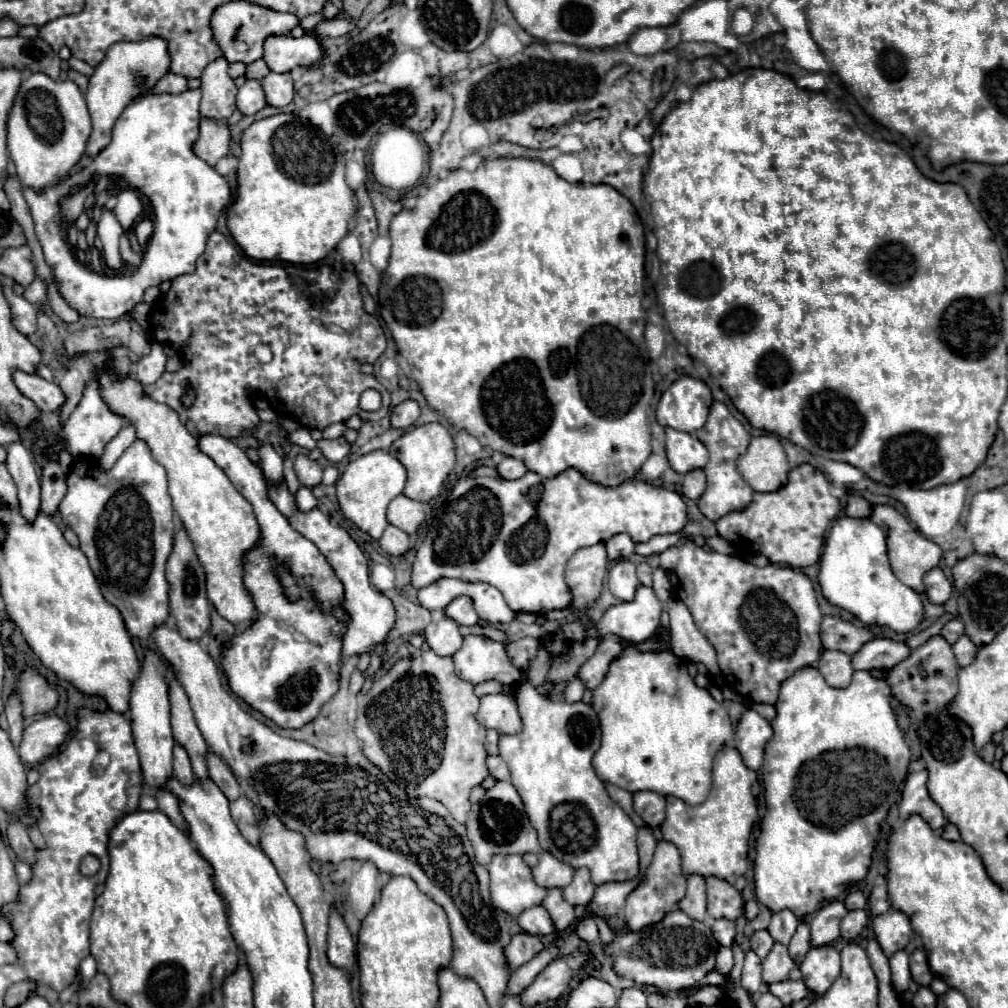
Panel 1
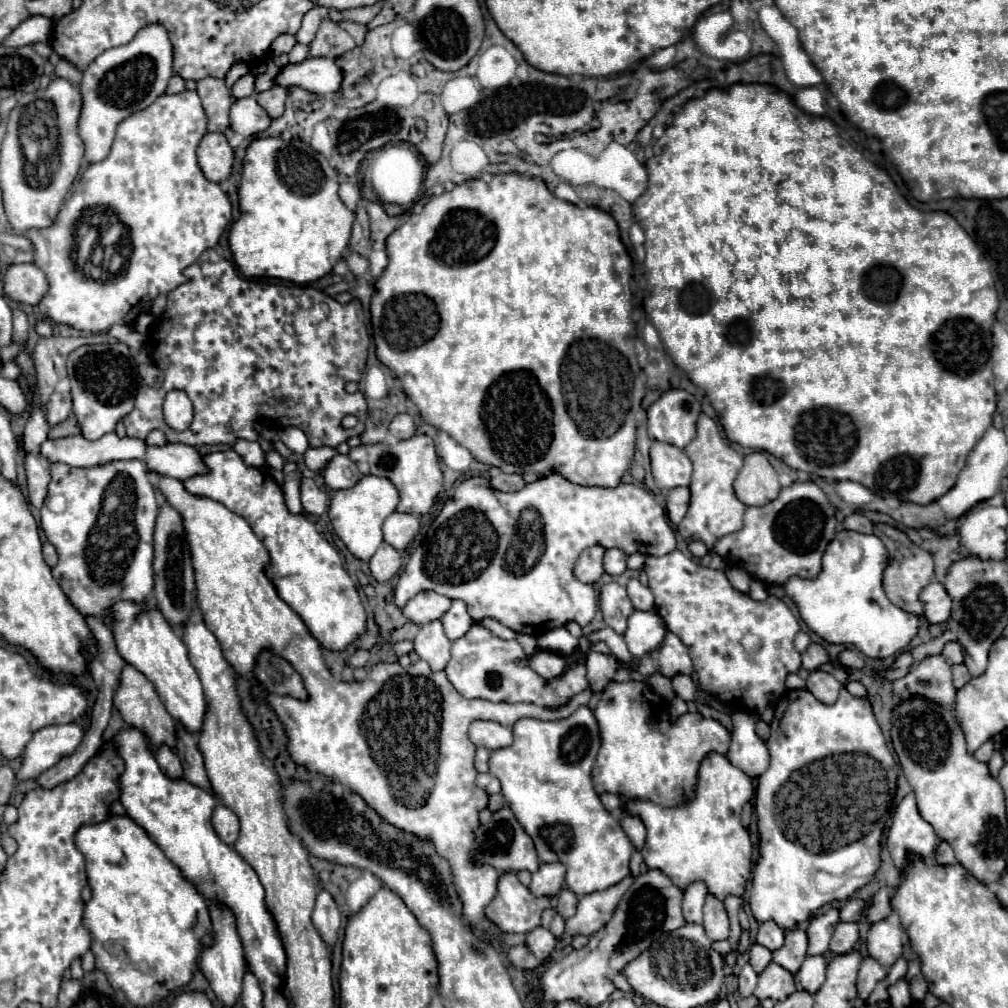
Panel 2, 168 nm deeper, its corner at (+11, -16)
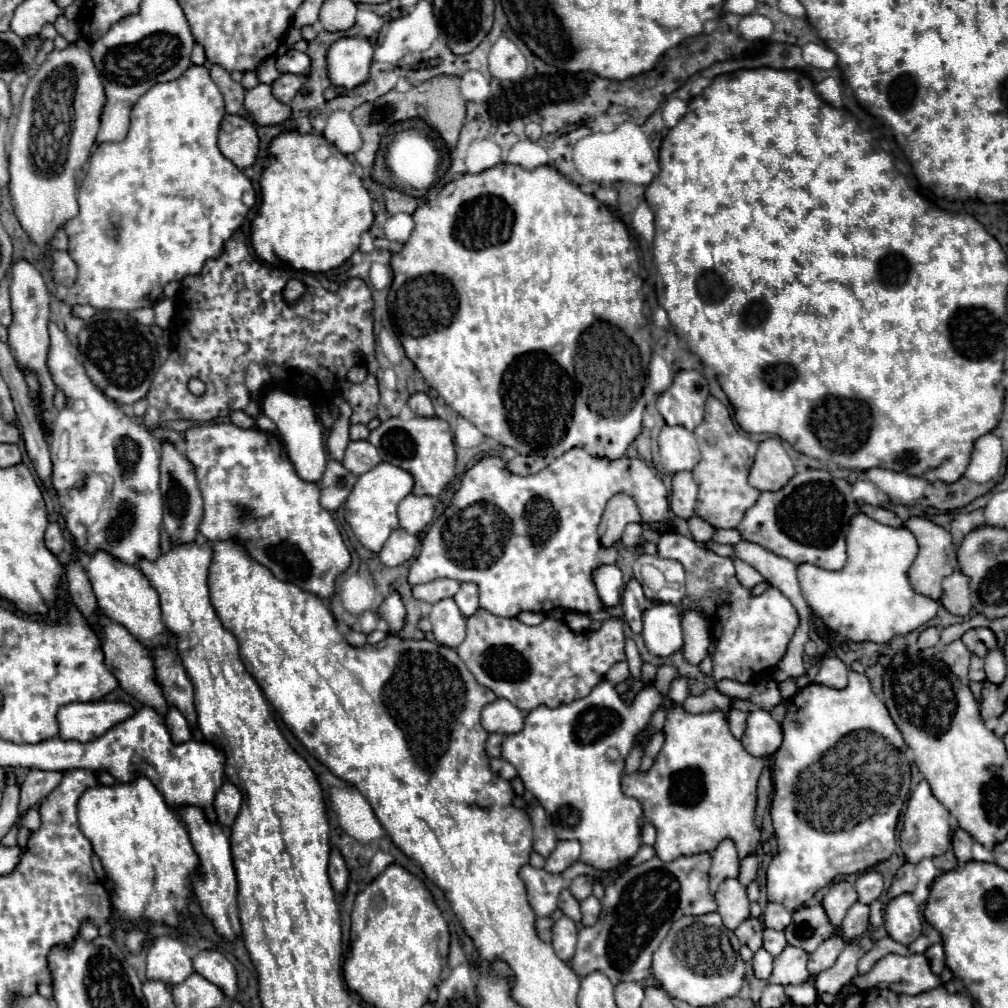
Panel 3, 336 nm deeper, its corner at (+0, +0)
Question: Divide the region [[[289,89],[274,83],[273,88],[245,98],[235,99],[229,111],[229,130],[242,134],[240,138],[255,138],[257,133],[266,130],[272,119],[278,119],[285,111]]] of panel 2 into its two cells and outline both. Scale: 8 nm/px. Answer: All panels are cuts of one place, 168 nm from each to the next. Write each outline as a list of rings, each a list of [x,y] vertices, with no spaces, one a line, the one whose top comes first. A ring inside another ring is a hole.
[[[274,83],[273,88],[255,93],[255,98],[270,119],[278,119],[285,111],[285,102],[289,94],[289,89]]]
[[[255,95],[235,99],[229,111],[229,130],[242,134],[240,138],[255,138],[257,133],[266,130],[272,123],[270,116],[258,105]]]

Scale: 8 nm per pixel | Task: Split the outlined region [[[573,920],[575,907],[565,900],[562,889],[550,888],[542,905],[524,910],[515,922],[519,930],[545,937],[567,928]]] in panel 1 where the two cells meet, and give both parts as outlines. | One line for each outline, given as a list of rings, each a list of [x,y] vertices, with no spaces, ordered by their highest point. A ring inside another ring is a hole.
[[[548,889],[547,897],[543,900],[542,906],[552,916],[553,923],[558,931],[567,928],[575,920],[575,907],[565,900],[562,889]]]
[[[542,905],[524,910],[515,919],[515,922],[516,924],[519,923],[519,927],[517,927],[519,930],[540,937],[550,936],[558,931],[553,923],[552,916],[549,915],[547,909]]]

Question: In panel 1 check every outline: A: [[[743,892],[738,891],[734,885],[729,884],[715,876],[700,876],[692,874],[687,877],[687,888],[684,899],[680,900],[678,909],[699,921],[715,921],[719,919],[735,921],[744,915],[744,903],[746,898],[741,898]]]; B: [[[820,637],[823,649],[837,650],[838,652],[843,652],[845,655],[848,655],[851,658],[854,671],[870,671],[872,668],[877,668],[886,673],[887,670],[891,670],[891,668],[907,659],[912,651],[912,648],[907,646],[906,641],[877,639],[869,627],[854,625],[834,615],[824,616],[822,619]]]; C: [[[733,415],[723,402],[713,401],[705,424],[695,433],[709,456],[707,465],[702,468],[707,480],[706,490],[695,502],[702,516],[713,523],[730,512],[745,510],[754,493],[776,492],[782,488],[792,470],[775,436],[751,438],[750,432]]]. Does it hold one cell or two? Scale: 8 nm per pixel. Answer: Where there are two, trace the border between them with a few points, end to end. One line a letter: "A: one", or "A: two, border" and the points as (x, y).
A: two, border (706, 879), (706, 914), (709, 919)
B: two, border (876, 638), (869, 639), (850, 657)
C: two, border (751, 438), (744, 453), (737, 460), (736, 467), (744, 481), (754, 492)

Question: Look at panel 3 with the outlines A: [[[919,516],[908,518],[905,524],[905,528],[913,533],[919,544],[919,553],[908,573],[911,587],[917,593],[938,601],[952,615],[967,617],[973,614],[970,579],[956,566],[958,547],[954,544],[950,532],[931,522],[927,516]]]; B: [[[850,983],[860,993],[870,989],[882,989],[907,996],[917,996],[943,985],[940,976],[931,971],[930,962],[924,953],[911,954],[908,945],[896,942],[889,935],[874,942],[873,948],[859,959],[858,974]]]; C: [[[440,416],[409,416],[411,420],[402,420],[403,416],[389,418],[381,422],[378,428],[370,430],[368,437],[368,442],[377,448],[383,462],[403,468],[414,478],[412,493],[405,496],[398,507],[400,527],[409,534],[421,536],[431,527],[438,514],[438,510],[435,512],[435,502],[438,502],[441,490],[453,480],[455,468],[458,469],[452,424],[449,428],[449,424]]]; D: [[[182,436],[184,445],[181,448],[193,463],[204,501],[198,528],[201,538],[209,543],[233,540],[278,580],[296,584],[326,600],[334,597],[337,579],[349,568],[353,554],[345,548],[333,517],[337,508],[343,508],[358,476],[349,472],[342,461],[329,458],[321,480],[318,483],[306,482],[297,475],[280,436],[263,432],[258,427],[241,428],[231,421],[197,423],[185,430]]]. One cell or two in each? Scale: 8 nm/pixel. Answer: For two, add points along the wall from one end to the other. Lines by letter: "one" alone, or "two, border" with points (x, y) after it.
A: two, border (956, 567), (942, 581), (939, 601)
B: two, border (910, 953), (888, 953), (881, 957), (866, 972), (858, 974)
C: two, border (411, 493), (417, 495), (426, 494), (438, 498)
D: two, border (318, 482), (320, 489), (319, 503), (333, 514)

